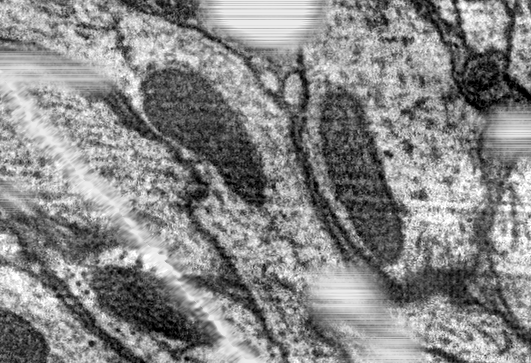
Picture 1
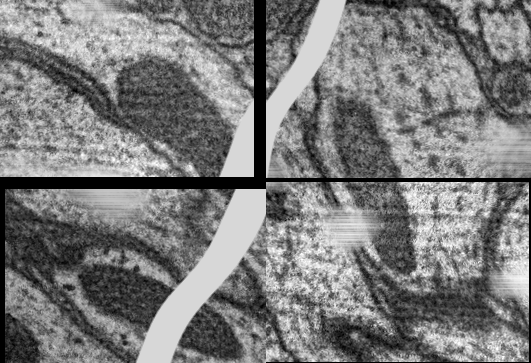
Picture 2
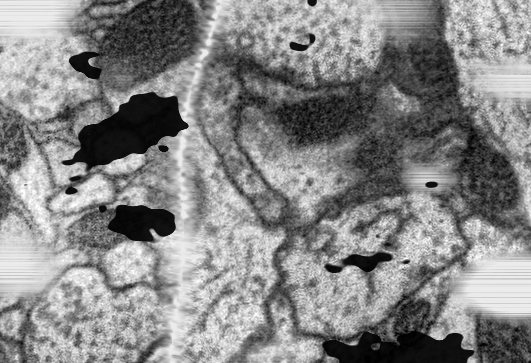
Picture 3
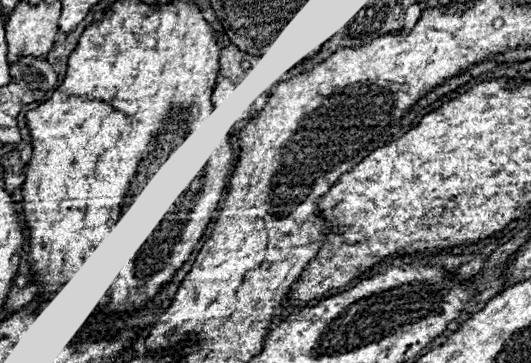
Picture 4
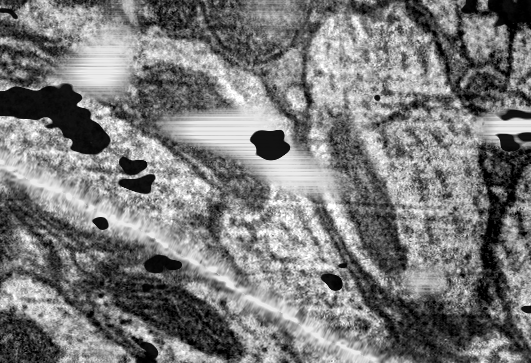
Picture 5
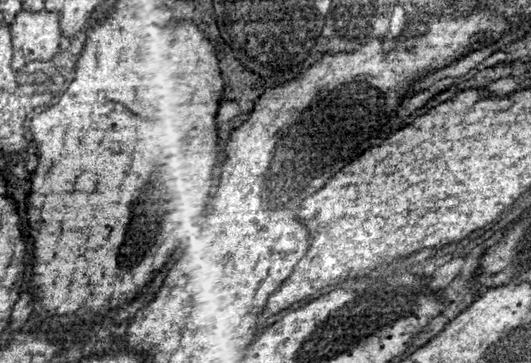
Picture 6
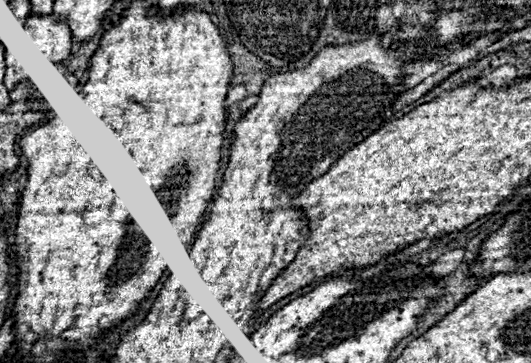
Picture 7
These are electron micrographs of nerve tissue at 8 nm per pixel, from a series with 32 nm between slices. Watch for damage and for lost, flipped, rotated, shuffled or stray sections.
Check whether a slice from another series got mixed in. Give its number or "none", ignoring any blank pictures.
3

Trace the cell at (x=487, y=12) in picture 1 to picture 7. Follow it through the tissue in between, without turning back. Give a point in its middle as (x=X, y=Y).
(x=44, y=40)

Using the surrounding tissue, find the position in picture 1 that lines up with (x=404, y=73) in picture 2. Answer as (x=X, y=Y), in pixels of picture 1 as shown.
(x=386, y=65)

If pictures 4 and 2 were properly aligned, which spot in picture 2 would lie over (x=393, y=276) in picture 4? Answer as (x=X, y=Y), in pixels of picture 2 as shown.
(x=138, y=266)

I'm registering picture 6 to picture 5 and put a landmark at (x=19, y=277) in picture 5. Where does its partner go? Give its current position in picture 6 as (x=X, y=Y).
(x=520, y=282)

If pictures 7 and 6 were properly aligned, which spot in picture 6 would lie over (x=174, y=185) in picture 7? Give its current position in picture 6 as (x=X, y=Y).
(x=163, y=186)

